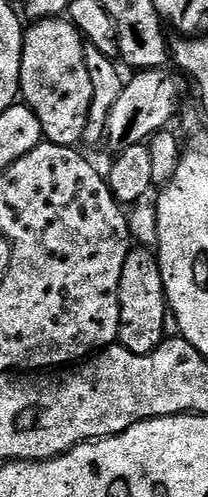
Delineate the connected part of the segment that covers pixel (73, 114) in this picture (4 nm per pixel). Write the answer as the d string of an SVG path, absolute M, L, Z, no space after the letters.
M67 19L38 21L30 24L24 35L20 100L35 111L44 140L53 145L80 146L93 98L91 75L87 75L85 62L86 42Z

